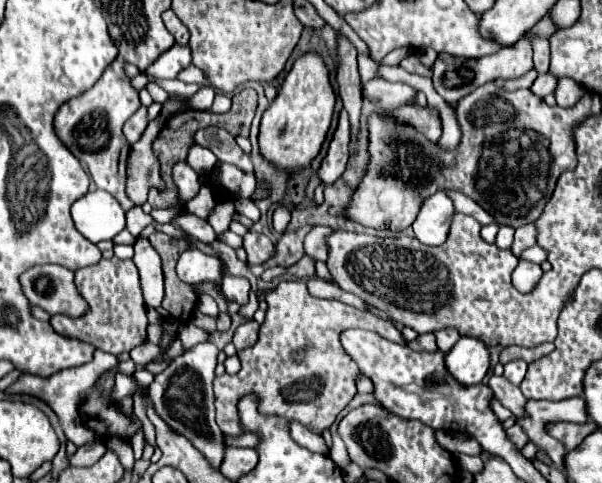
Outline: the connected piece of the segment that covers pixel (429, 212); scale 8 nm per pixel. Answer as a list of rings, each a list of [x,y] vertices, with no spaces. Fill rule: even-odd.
[[[435,192],[423,202],[423,208],[413,222],[413,230],[419,242],[427,246],[439,246],[447,240],[451,220],[455,214],[453,200],[445,192]]]

